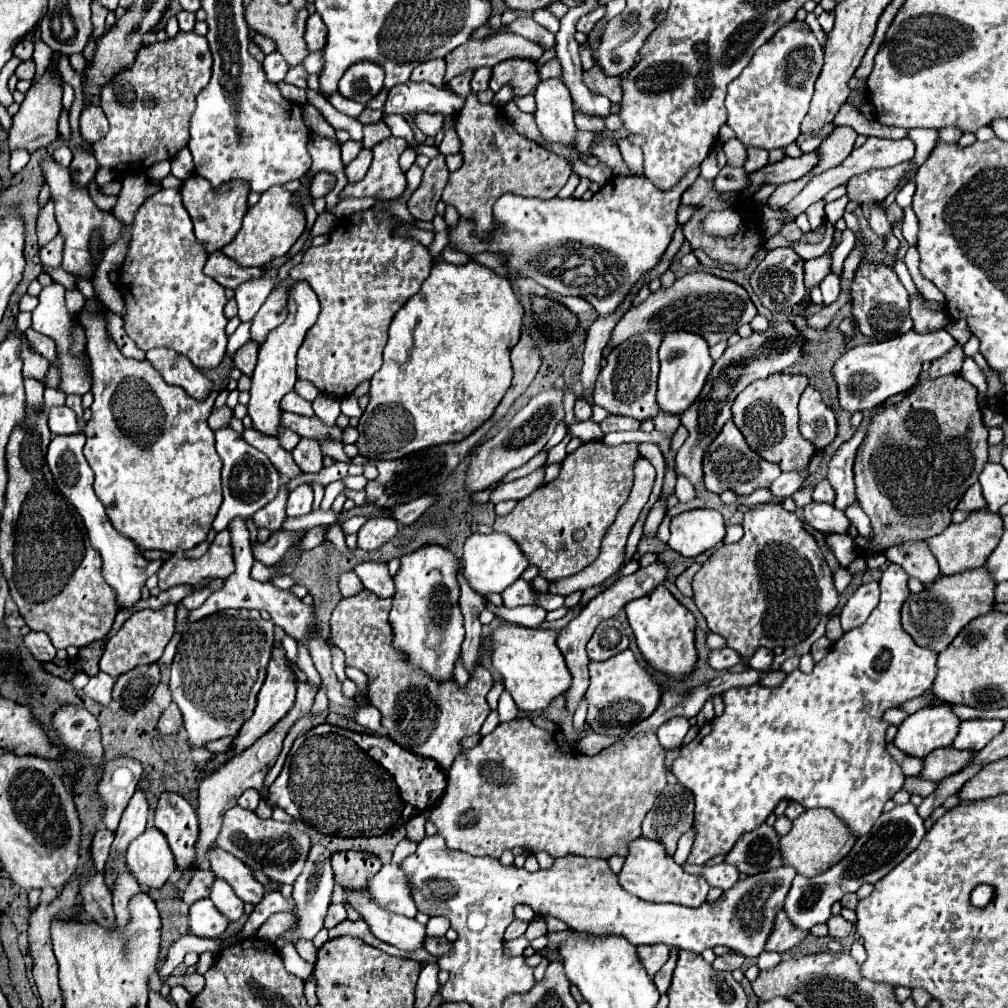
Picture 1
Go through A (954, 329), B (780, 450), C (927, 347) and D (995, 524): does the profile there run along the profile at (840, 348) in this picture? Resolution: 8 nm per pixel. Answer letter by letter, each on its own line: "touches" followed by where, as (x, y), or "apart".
A: apart
B: touches (792, 374)
C: touches (840, 356)
D: apart

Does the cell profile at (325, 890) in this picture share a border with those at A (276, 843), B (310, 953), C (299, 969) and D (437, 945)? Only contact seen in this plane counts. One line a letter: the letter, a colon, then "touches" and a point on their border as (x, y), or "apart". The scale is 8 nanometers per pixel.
A: touches (304, 865)
B: touches (302, 939)
C: touches (286, 943)
D: apart

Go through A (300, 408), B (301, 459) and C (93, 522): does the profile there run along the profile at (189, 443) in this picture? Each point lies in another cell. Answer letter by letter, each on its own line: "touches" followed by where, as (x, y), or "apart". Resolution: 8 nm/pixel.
A: apart
B: apart
C: touches (98, 496)

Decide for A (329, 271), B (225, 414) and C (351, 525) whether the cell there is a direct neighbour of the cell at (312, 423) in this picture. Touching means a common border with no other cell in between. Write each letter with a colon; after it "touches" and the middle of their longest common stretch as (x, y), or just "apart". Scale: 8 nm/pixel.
A: apart
B: apart
C: apart

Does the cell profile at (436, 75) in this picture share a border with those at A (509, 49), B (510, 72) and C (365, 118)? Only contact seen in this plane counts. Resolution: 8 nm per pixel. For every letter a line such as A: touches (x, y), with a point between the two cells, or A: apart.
A: touches (445, 71)
B: apart
C: apart

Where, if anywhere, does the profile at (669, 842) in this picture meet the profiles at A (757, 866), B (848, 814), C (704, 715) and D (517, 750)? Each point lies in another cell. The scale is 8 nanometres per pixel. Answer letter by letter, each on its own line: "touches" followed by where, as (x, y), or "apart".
A: apart
B: touches (693, 799)
C: apart
D: touches (650, 809)

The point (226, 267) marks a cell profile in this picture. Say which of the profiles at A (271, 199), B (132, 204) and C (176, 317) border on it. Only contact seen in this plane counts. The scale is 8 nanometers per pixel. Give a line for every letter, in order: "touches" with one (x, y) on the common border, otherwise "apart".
A: touches (238, 262)
B: apart
C: touches (210, 276)

